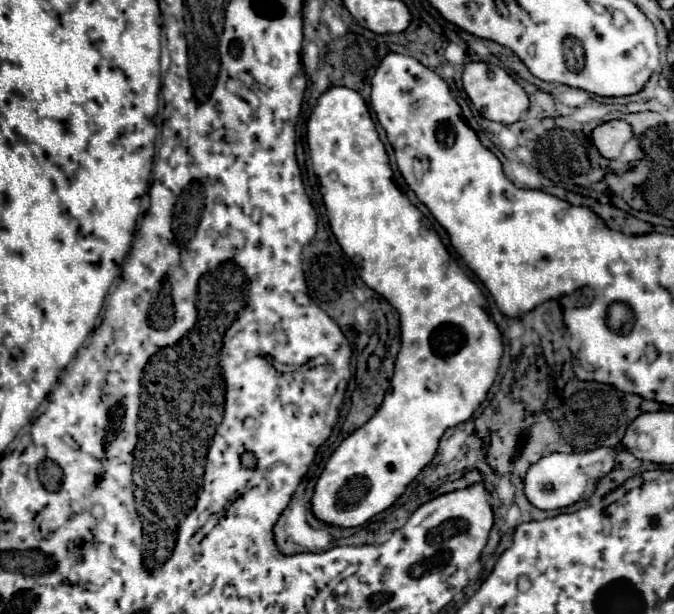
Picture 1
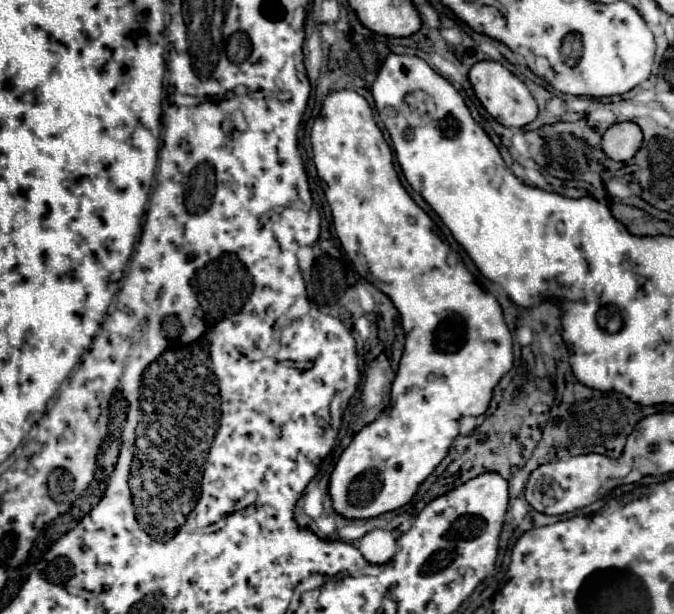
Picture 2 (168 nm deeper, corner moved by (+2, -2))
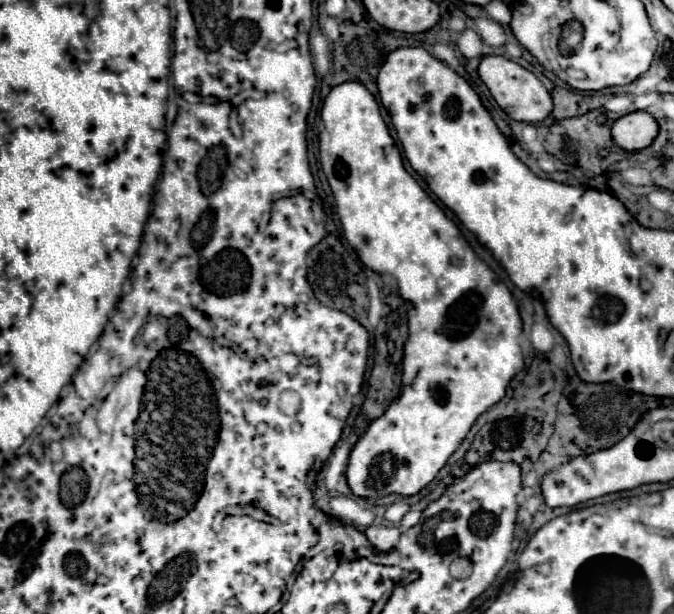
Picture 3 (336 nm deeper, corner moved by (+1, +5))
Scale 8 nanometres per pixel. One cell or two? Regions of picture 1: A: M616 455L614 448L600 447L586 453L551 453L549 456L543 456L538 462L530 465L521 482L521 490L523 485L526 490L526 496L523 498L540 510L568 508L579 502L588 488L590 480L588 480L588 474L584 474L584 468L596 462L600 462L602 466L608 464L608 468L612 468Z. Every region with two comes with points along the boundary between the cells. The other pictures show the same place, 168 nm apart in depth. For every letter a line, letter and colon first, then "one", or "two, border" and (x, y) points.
A: one

